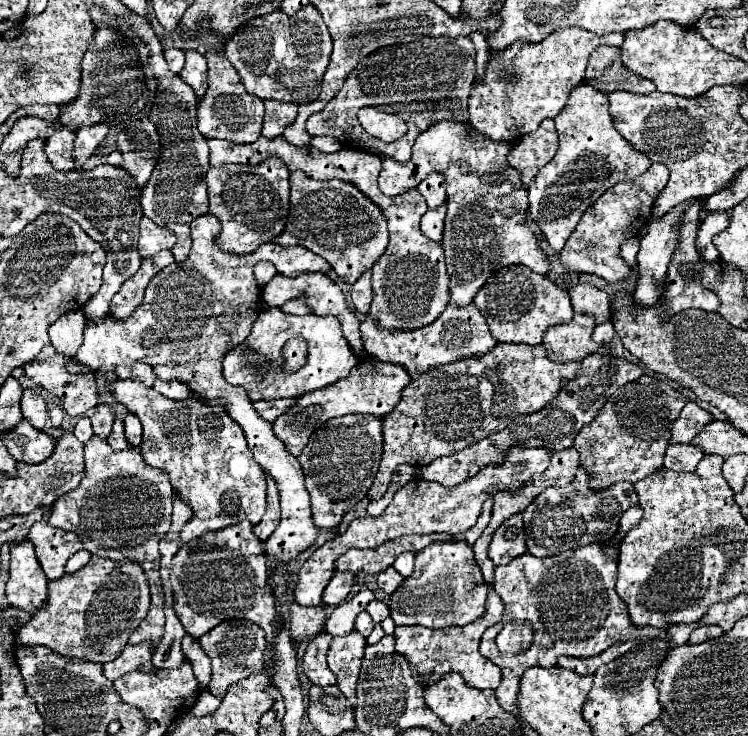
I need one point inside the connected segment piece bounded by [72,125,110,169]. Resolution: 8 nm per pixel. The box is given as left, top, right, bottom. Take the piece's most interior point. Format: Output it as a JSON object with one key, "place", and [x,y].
{"place":[87,140]}

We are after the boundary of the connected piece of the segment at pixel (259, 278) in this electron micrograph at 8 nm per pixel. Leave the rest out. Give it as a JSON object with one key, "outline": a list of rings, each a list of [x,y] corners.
{"outline":[[[260,261],[256,267],[254,267],[254,277],[260,286],[263,287],[276,275],[276,267],[270,263],[270,261]]]}

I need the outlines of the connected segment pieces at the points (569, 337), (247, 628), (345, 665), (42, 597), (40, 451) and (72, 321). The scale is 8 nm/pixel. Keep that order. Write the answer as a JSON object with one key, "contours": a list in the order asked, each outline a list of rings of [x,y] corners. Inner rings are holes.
{"contours":[[[[582,313],[574,315],[570,323],[550,327],[548,333],[544,333],[542,341],[548,359],[556,363],[568,363],[568,361],[582,361],[592,353],[612,355],[610,345],[600,345],[592,341],[594,327],[596,327],[594,317]]],[[[232,619],[216,625],[210,633],[200,637],[200,647],[212,661],[212,681],[208,683],[208,691],[222,699],[230,685],[234,685],[240,679],[246,679],[250,673],[264,669],[264,651],[266,651],[266,639],[264,631],[248,621],[248,619]]],[[[352,631],[342,637],[334,637],[328,651],[328,665],[336,675],[336,685],[356,709],[356,681],[360,675],[360,663],[364,657],[366,639],[360,633]]],[[[28,541],[10,545],[10,553],[10,579],[6,585],[8,603],[16,609],[24,609],[28,615],[34,615],[36,609],[42,609],[48,601],[48,577],[40,569]]],[[[26,419],[20,421],[16,429],[2,433],[2,437],[4,437],[4,445],[8,447],[8,453],[16,461],[22,461],[28,465],[46,461],[52,455],[54,445],[56,445],[56,439],[34,429]]],[[[82,311],[64,313],[56,323],[50,327],[50,341],[58,353],[62,353],[70,363],[66,363],[68,373],[94,373],[94,369],[80,365],[74,357],[82,345],[82,335],[86,327],[86,317]]]]}

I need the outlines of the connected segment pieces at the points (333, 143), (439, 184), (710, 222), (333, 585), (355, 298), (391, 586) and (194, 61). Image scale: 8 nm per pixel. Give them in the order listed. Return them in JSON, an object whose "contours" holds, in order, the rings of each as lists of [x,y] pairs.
{"contours":[[[[314,137],[312,139],[312,145],[316,149],[320,149],[320,151],[324,151],[324,153],[334,153],[334,151],[340,151],[342,149],[340,141],[334,139],[334,137]]],[[[432,173],[432,177],[426,177],[420,185],[418,191],[424,195],[426,203],[430,209],[438,209],[440,205],[446,203],[446,189],[444,189],[444,177],[440,173]]],[[[722,211],[722,213],[710,213],[702,221],[702,225],[698,229],[696,245],[698,245],[700,255],[704,255],[708,261],[716,261],[718,259],[718,251],[712,245],[712,237],[722,233],[728,227],[728,221],[730,221],[730,213],[726,213],[726,211]]],[[[336,573],[322,593],[322,603],[328,607],[340,605],[350,595],[352,579],[354,579],[352,573]]],[[[368,271],[360,277],[360,281],[356,281],[352,285],[352,303],[354,303],[356,311],[360,311],[364,315],[370,311],[370,303],[372,303],[372,295],[374,295],[370,281],[372,281],[372,275]]],[[[390,567],[388,571],[384,571],[384,573],[380,573],[380,575],[376,577],[378,587],[380,587],[386,595],[392,595],[392,593],[402,585],[402,581],[404,581],[404,577],[402,577],[394,567]]],[[[186,51],[186,65],[184,65],[184,71],[180,73],[180,79],[194,89],[198,101],[204,99],[204,93],[208,89],[204,55],[200,55],[198,51]]]]}

